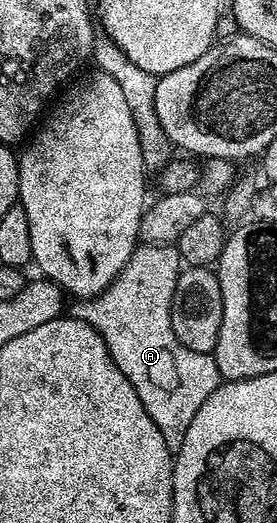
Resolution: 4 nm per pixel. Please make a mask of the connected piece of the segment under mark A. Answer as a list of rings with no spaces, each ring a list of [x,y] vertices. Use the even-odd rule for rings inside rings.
[[[140,243],[109,287],[95,297],[80,300],[73,309],[73,316],[89,323],[105,339],[113,363],[133,383],[133,391],[145,403],[149,419],[157,423],[157,431],[165,435],[165,443],[172,451],[179,450],[193,415],[201,411],[201,403],[221,383],[214,356],[189,351],[173,335],[171,300],[180,272],[181,258],[175,245]]]

